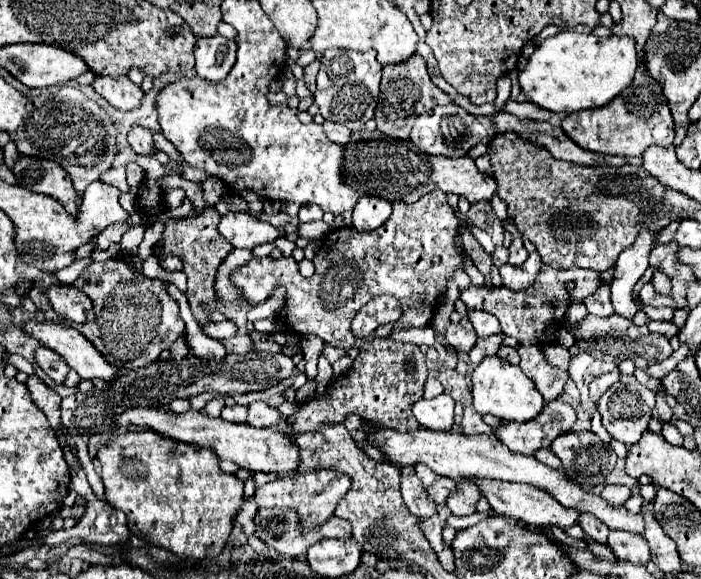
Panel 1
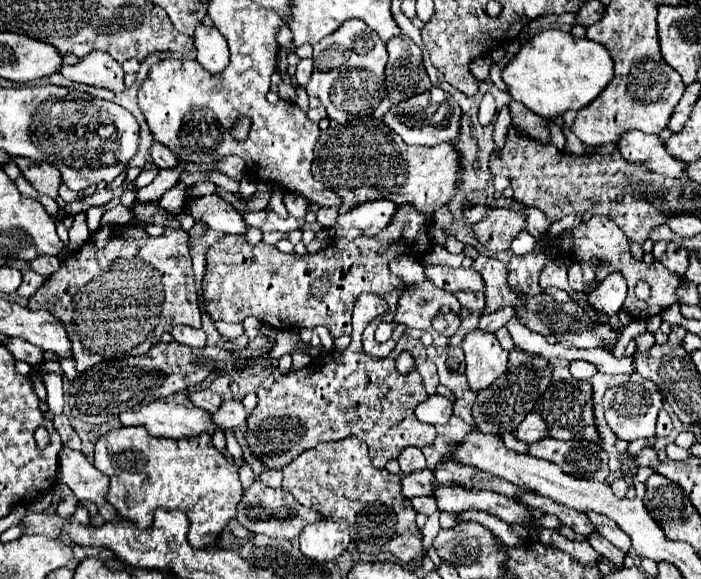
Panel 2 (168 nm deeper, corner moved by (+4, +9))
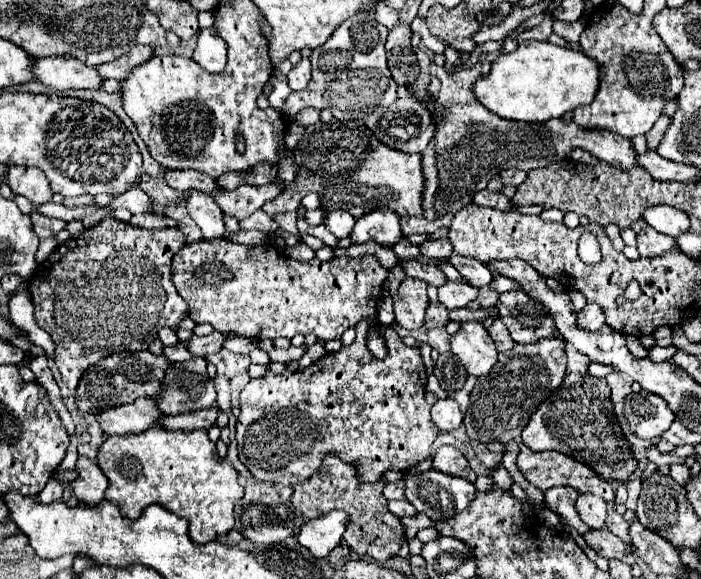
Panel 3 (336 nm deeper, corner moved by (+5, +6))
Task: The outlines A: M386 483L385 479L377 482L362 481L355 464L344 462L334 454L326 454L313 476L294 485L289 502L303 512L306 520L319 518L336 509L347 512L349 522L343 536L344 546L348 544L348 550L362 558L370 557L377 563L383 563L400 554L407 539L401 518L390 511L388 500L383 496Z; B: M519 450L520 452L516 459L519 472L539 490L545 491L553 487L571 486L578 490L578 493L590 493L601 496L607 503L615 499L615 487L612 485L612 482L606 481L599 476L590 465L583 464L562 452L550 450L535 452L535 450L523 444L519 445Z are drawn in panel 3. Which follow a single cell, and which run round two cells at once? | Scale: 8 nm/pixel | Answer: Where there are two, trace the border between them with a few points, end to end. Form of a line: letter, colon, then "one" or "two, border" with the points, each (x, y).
A: one
B: one

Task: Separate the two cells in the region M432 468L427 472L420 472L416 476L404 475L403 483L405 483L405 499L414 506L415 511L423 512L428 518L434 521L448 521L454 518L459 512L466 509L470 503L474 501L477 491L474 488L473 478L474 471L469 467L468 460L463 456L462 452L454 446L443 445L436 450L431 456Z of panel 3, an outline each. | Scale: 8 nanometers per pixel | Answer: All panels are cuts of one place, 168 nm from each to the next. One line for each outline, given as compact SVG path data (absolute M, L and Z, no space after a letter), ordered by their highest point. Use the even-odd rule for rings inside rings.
M440 446L431 456L431 465L433 470L446 473L448 476L456 476L468 481L473 480L475 476L468 465L468 460L454 446Z
M433 468L427 472L420 472L416 476L404 475L403 483L405 483L405 499L414 506L415 511L423 512L434 521L451 520L466 509L477 494L473 480L468 481L464 478L448 476L448 474L438 472Z

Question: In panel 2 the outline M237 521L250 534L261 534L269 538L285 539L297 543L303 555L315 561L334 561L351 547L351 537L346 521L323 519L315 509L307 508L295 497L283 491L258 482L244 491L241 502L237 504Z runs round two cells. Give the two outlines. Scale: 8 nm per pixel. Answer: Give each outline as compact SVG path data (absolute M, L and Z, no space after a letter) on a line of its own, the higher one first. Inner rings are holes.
M254 482L249 489L244 491L241 502L237 504L236 518L250 534L261 534L269 538L285 539L295 543L303 528L310 523L322 521L323 516L315 512L315 509L303 506L290 493L283 491L283 488L272 489L272 487L265 487Z
M322 519L303 528L296 543L303 555L325 562L351 547L351 537L346 521Z

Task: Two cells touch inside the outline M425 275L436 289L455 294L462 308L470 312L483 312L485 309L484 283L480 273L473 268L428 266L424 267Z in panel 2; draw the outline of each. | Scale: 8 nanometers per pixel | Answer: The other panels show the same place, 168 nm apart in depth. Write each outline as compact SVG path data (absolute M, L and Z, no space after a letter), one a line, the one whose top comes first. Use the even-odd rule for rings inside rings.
M428 266L424 267L425 275L430 283L435 285L436 289L456 293L456 291L482 291L484 292L483 279L480 273L475 272L473 268Z
M456 291L454 293L462 308L470 312L483 312L485 309L485 295L482 291Z

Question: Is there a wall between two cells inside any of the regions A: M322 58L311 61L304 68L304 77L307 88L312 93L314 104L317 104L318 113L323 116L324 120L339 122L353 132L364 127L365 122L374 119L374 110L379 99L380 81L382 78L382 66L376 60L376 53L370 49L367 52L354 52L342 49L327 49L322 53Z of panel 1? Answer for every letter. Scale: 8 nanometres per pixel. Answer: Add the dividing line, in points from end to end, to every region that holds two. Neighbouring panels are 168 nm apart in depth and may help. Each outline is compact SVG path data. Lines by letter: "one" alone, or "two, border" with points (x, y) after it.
A: two, border (320, 60), (316, 77), (313, 93)

